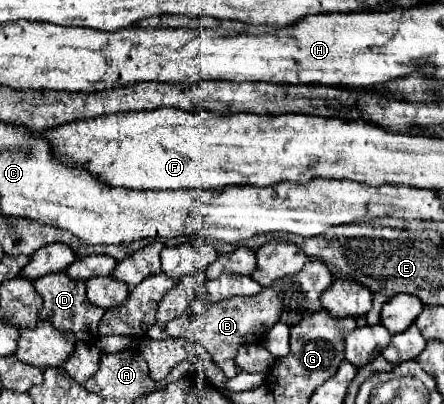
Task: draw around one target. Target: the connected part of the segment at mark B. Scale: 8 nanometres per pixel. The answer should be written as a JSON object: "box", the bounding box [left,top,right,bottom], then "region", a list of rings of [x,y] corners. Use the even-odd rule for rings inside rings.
{"box":[147,260,333,378],"region":[[[311,260],[295,276],[275,280],[269,288],[263,288],[257,296],[237,296],[213,304],[195,300],[189,306],[189,312],[185,312],[185,316],[179,316],[177,320],[171,320],[167,324],[157,322],[153,328],[149,328],[147,336],[153,340],[165,340],[171,336],[171,338],[185,338],[191,342],[199,342],[207,348],[207,352],[213,356],[213,360],[219,364],[225,376],[233,378],[239,372],[239,368],[235,366],[235,356],[243,344],[261,342],[267,330],[277,322],[293,326],[299,324],[303,316],[321,310],[319,296],[331,282],[333,274],[329,272],[329,268],[321,260]]]}

